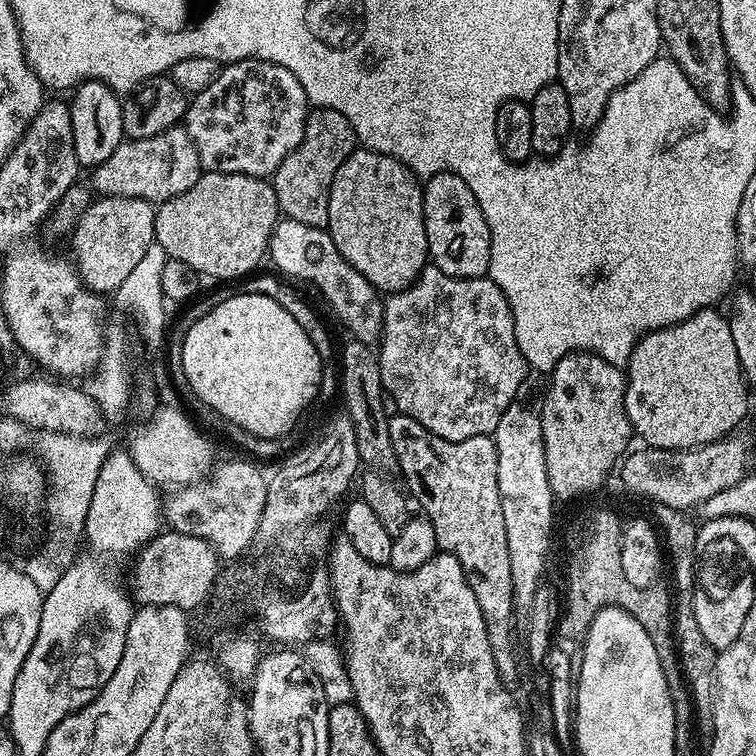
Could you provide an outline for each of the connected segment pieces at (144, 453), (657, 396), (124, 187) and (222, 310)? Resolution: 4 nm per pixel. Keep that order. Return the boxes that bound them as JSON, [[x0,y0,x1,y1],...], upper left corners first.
[[126,402,214,486],[624,307,749,448],[90,126,202,206],[182,290,322,442]]

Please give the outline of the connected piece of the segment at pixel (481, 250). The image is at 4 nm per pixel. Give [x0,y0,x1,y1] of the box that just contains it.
[423,170,491,280]

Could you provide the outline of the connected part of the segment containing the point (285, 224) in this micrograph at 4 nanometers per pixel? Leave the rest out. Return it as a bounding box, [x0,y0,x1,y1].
[267,218,384,345]

